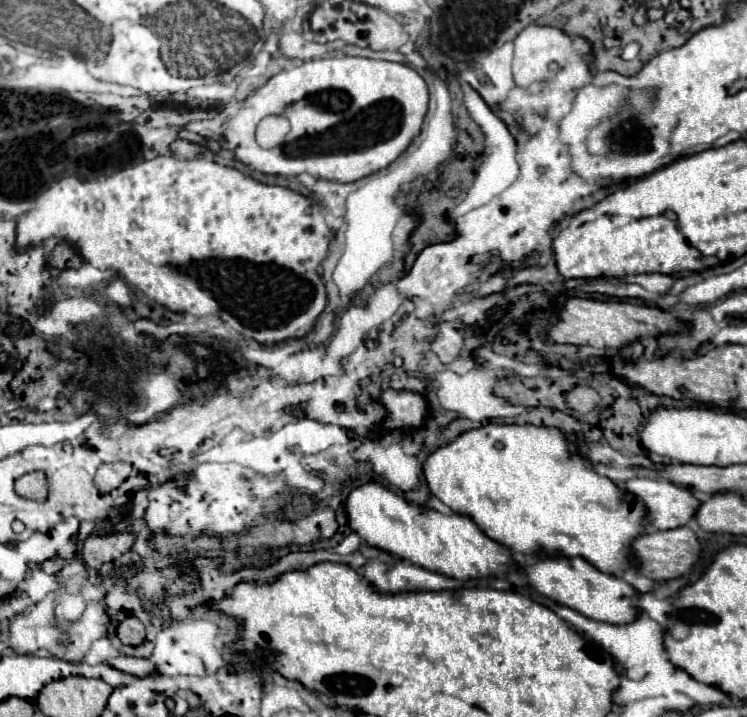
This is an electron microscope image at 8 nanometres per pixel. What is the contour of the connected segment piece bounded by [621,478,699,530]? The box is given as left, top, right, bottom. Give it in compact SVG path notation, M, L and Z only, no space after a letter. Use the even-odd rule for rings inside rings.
M633 478L621 486L647 506L647 518L657 530L685 526L695 516L695 506L699 506L699 500L689 490L679 488L673 482Z

